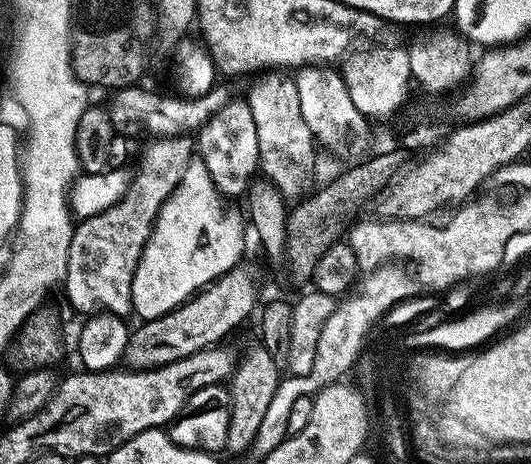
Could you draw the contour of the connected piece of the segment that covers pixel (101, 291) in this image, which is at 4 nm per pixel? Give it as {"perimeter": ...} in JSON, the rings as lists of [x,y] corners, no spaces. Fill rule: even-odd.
{"perimeter":[[[192,136],[158,138],[149,146],[142,161],[141,170],[134,172],[133,181],[119,202],[94,217],[76,222],[73,238],[67,255],[67,271],[63,290],[69,301],[84,315],[113,314],[125,319],[133,313],[131,279],[135,279],[135,267],[143,255],[143,247],[153,230],[153,224],[163,203],[170,197],[184,171],[195,155],[195,141]]]}

